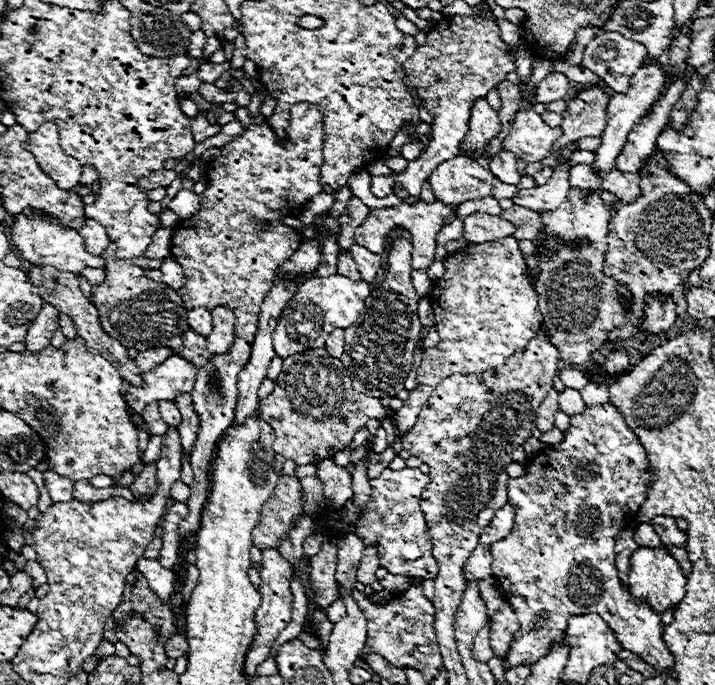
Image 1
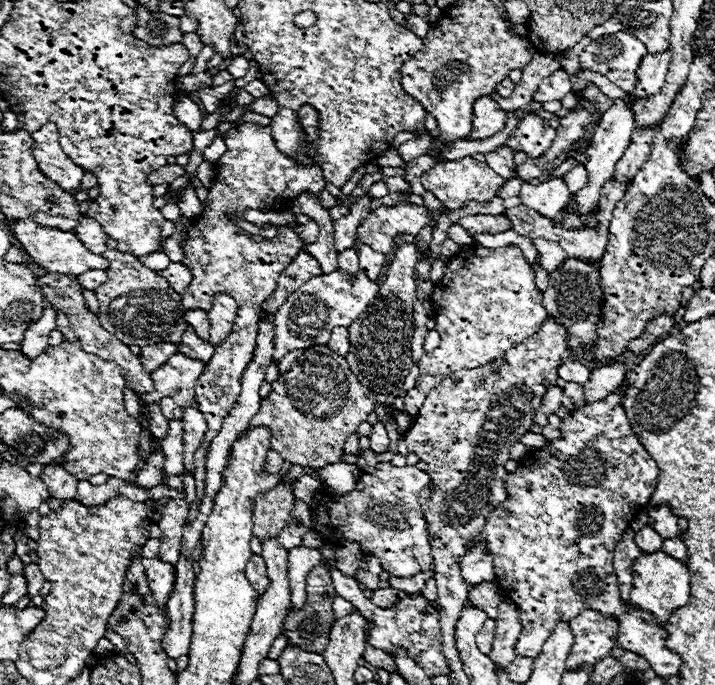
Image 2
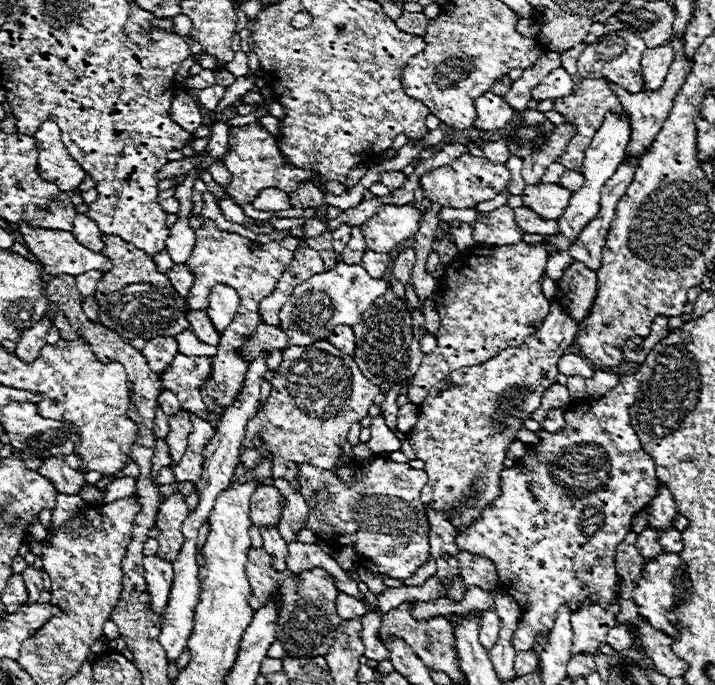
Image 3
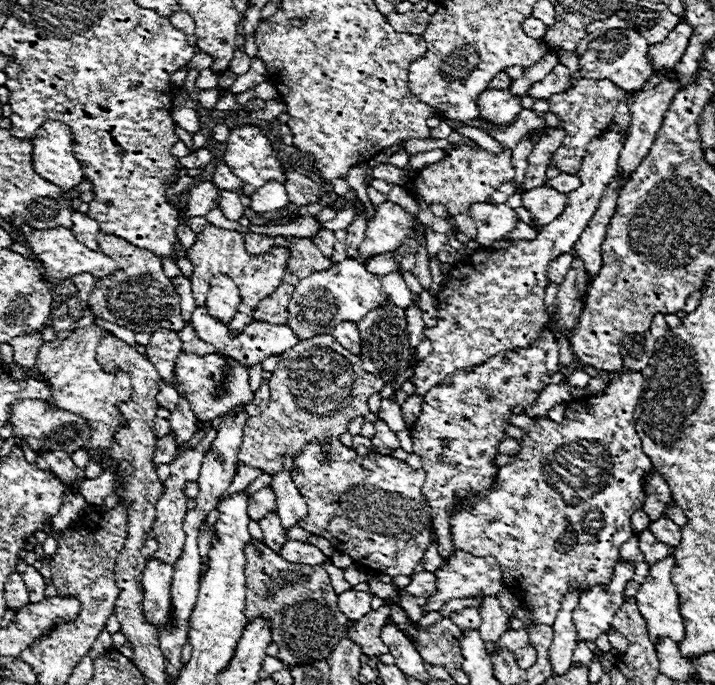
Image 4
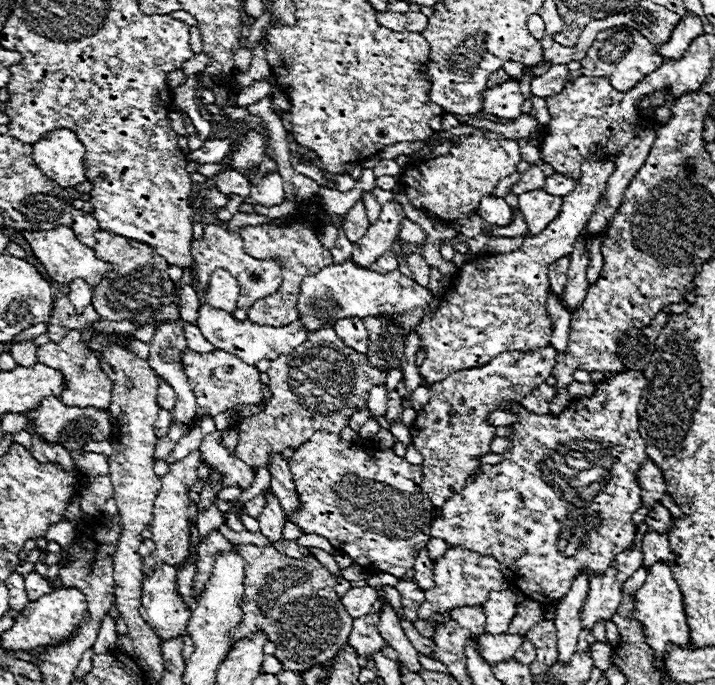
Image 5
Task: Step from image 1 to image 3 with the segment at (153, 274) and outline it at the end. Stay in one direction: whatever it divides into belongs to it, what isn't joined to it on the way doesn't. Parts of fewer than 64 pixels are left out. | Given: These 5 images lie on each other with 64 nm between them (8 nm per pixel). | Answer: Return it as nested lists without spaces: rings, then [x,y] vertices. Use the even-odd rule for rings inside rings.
[[[174,264],[174,268],[170,268],[170,272],[166,274],[168,280],[172,282],[174,290],[186,298],[188,294],[188,288],[192,286],[192,274],[190,274],[190,268],[186,264]]]

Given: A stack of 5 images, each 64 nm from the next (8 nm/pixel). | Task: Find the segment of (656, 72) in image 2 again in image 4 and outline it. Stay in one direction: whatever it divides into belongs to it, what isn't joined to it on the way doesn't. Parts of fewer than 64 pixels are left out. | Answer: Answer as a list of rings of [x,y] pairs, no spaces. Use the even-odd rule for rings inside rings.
[[[680,22],[674,30],[672,36],[668,36],[668,40],[664,40],[662,44],[650,46],[648,48],[648,58],[652,60],[654,72],[660,70],[672,70],[672,66],[678,64],[678,60],[682,58],[682,52],[688,46],[688,40],[692,36],[692,28],[686,22]]]

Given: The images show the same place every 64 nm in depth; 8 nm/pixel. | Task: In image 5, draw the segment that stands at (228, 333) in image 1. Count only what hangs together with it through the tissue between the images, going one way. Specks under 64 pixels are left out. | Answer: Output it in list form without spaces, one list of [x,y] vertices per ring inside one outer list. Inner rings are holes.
[[[218,268],[210,276],[210,290],[206,294],[206,302],[216,310],[234,314],[236,302],[238,302],[238,292],[240,292],[240,288],[236,284],[236,278],[230,272],[224,272],[222,268]]]

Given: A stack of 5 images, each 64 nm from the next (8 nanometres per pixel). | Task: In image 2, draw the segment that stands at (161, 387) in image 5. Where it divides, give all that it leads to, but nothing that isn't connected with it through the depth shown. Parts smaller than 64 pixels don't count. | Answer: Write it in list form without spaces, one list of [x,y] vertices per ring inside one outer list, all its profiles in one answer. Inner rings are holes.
[[[164,398],[164,400],[160,400],[158,404],[160,404],[162,414],[164,414],[168,420],[180,420],[180,418],[182,418],[182,410],[180,410],[180,406],[178,406],[172,398]]]

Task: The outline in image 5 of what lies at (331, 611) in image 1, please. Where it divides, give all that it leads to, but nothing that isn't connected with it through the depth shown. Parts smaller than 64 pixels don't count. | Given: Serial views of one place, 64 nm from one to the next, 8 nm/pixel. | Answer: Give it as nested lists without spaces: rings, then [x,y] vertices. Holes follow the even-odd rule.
[[[370,586],[350,588],[340,600],[342,600],[346,612],[350,612],[352,618],[360,618],[360,616],[366,616],[372,610],[374,600],[378,600],[378,592]]]

